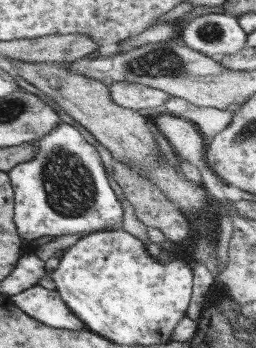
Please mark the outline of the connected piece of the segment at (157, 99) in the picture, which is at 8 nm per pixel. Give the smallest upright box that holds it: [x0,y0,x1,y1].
[107,81,171,111]

